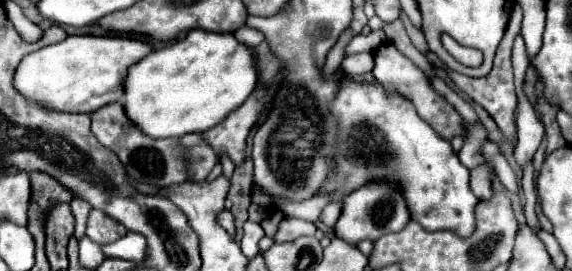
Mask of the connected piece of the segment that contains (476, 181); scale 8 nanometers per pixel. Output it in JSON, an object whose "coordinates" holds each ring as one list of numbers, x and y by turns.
{"coordinates":[[485,168,471,172,471,190,481,202,485,202,493,196,491,182,489,182,489,172,485,172]]}

